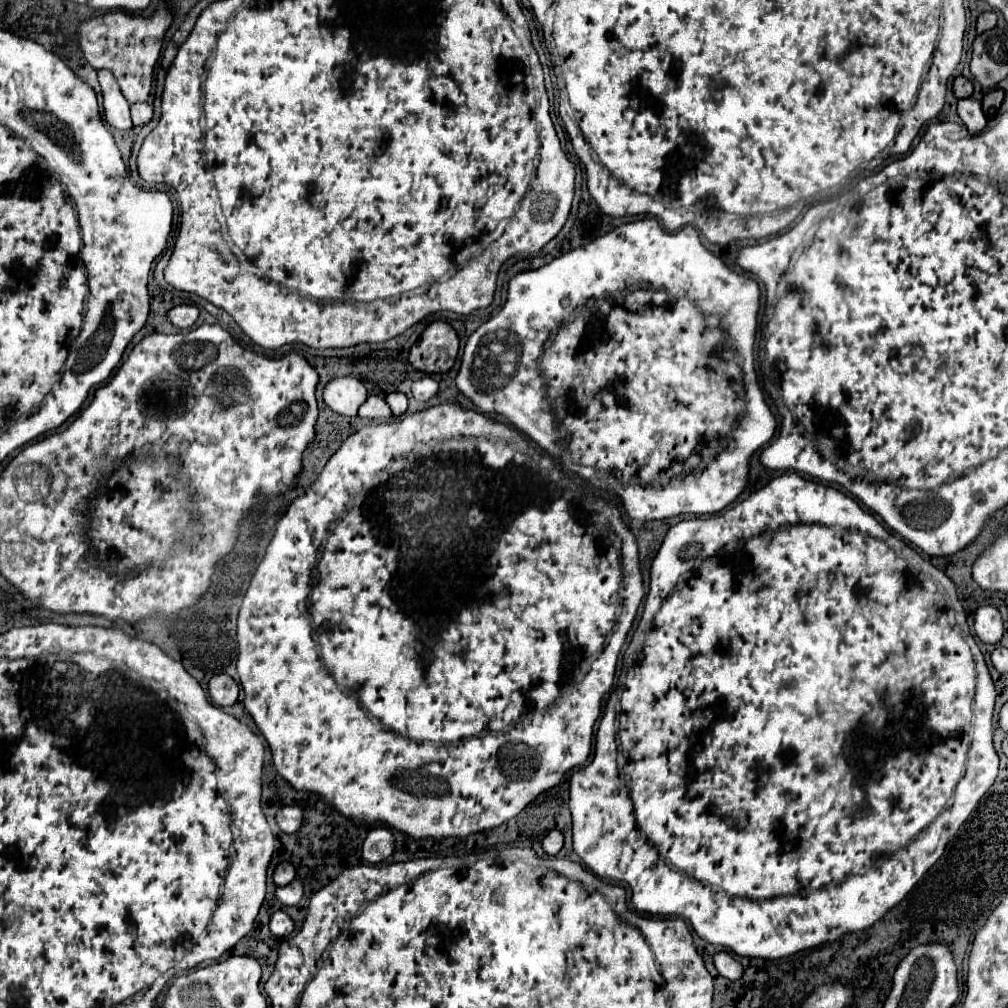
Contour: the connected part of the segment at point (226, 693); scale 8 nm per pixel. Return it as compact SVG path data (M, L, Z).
M218 674L208 682L208 694L216 706L232 706L238 698L238 684L228 674Z

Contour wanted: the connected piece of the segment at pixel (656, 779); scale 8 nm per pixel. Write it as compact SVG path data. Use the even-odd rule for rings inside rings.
M788 472L788 474L782 474L782 476L778 476L778 478L774 478L774 480L772 480L772 482L768 482L768 484L766 484L766 486L762 486L762 488L760 488L760 490L756 490L756 492L752 492L752 494L750 494L750 496L748 496L748 498L746 498L746 500L742 500L742 502L740 502L740 504L732 504L732 506L728 506L728 508L724 508L724 510L722 510L722 512L718 512L718 514L714 514L714 516L704 516L704 518L688 518L688 520L682 520L682 522L678 522L678 524L676 524L676 526L672 526L672 528L670 528L670 530L668 530L668 534L666 534L666 538L664 538L664 542L662 542L662 546L660 546L660 550L658 550L658 554L656 554L656 558L654 558L654 562L652 562L652 568L650 568L650 580L652 580L652 582L650 582L650 592L648 592L648 598L646 598L646 606L644 606L644 614L646 614L646 616L648 616L648 618L650 618L650 620L644 620L644 622L640 622L640 626L638 626L638 630L636 630L636 636L634 636L634 640L632 640L632 644L630 644L630 646L638 646L638 648L630 648L630 650L628 650L628 654L626 654L626 658L624 658L624 666L626 666L626 668L624 668L624 680L622 680L622 682L624 682L624 686L622 686L622 684L620 684L620 702L618 702L618 708L620 708L620 710L618 710L618 724L620 724L620 726L618 726L618 736L620 736L620 744L622 744L622 754L624 754L624 758L626 758L626 766L624 766L624 780L626 780L626 786L624 786L624 780L622 780L622 774L620 774L620 768L618 768L618 744L616 744L616 714L614 714L614 708L612 708L612 706L606 706L606 712L604 712L604 716L602 716L602 720L600 720L600 726L598 726L598 732L596 732L596 752L594 752L594 760L592 760L592 764L588 764L588 766L586 766L586 768L582 768L582 770L580 770L580 772L576 772L576 774L572 774L572 778L570 778L570 812L572 812L572 832L574 832L574 838L576 838L576 842L574 842L574 852L576 852L576 854L578 854L578 856L580 856L580 858L582 858L582 860L584 860L584 864L586 864L586 866L588 866L588 868L590 868L590 870L592 870L592 872L594 872L594 874L598 874L598 876L608 876L608 878L614 878L614 880L620 880L620 882L626 882L626 884L630 884L630 888L632 888L632 906L634 906L634 908L636 908L636 910L638 910L638 912L646 912L646 914L654 914L654 916L684 916L684 918L688 918L688 920L690 920L690 924L692 924L692 928L694 928L694 932L696 932L696 934L698 934L698 936L700 936L700 938L704 938L704 940L706 940L706 942L710 942L710 944L716 944L716 946L726 946L726 948L728 948L728 950L732 950L732 952L736 952L736 954L738 954L738 956L748 956L748 958L768 958L768 960L776 960L776 958L784 958L784 956L792 956L792 954L796 954L796 952L802 952L802 950L808 950L808 948L816 948L816 946L820 946L820 944L826 944L826 942L836 942L836 940L838 940L838 938L840 938L840 936L844 936L844 934L850 934L850 932L860 932L860 930L868 930L868 928L872 928L872 926L874 926L874 924L876 924L876 922L878 922L878 920L880 920L880 918L882 918L882 916L884 916L884 914L886 914L886 912L888 912L888 910L892 910L892 908L894 908L894 906L896 906L896 904L898 904L898 902L902 902L902 900L904 900L904 898L906 898L906 894L908 894L908 892L910 892L910 890L912 890L912 888L914 888L914 886L916 886L916 882L918 882L918 880L920 880L920 878L922 878L922 876L924 876L924 874L926 874L926 872L928 872L928 870L930 870L930 868L932 868L932 866L934 866L934 862L936 862L936 860L938 860L938 858L940 858L940 856L942 856L942 854L944 854L944 848L946 848L946 844L948 844L948 842L950 842L950 840L952 840L952 838L954 838L954 836L956 836L956 832L958 832L958 828L960 828L960 826L962 826L962 824L964 824L964 822L966 822L966 820L968 820L968 816L970 816L970 814L972 814L972 810L974 810L974 808L976 808L976 806L978 806L978 802L980 802L980 800L982 800L982 796L984 796L984 794L986 794L986 792L988 792L988 788L990 788L990 786L992 786L992 784L994 784L994 780L996 780L996 776L998 776L998 754L996 754L996 750L994 750L994 746L992 746L992 714L994 714L994 696L996 696L996 692L994 692L994 682L992 682L992 678L990 678L990 672L989 672L989 670L988 670L988 668L986 668L986 663L985 663L985 660L984 660L984 656L983 656L983 654L982 654L982 653L981 653L981 651L980 651L980 649L979 649L979 647L978 647L978 644L977 644L977 643L976 643L976 642L974 642L974 639L975 639L975 638L974 638L974 636L973 636L973 634L972 634L972 633L971 633L971 632L970 632L970 630L969 630L969 627L968 627L968 626L967 626L967 625L966 625L966 624L965 624L965 623L967 623L967 613L966 613L966 612L965 612L965 610L964 610L964 608L962 608L962 606L960 606L960 602L958 602L958 598L956 598L956 588L954 588L954 584L952 584L952 580L950 580L950 578L948 578L948 576L946 576L946 574L944 574L944 572L943 572L943 571L941 571L941 570L940 570L940 569L938 569L938 568L937 568L937 567L935 567L935 566L934 566L934 565L933 565L933 564L932 564L932 563L931 563L931 562L930 562L930 561L929 561L929 560L925 560L925 559L924 559L924 558L922 558L922 557L921 557L921 556L918 556L918 554L916 554L916 552L915 552L915 551L914 551L914 550L913 550L913 549L912 549L912 548L910 548L910 547L909 547L909 546L907 546L907 545L906 545L906 544L904 544L904 542L902 542L902 540L898 540L898 538L894 538L894 536L890 536L890 532L888 532L888 530L886 530L886 528L884 528L884 526L882 526L882 524L880 524L880 522L878 522L878 520L876 520L876 518L874 518L874 516L872 516L872 514L868 514L868 512L866 512L866 510L862 510L862 508L860 508L860 506L858 506L858 504L856 504L856 502L854 502L854 500L852 500L852 498L850 498L850 496L846 496L846 494L842 494L842 492L840 492L840 490L836 490L836 488L832 488L832 486L826 486L826 484L822 484L822 482L814 482L814 480L806 480L806 478L802 478L802 476L800 476L800 474L796 474L796 472ZM948 597L950 597L950 600L952 600L952 604L954 604L954 608L948 608L948 604L946 604L946 598L948 598ZM634 814L636 814L636 824L638 824L638 826L640 826L640 830L642 830L642 832L644 832L644 834L646 834L646 836L648 836L648 840L646 840L646 838L644 838L644 836L642 836L642 832L638 832L638 826L636 826L636 824L634 824ZM658 854L660 854L660 856L662 856L662 858L664 858L664 860L668 860L668 862L670 862L670 864L674 864L674 866L676 866L676 868L682 868L682 872L680 872L680 870L670 870L670 868L668 868L668 866L666 866L666 864L664 864L664 860L660 860L660 856L658 856Z

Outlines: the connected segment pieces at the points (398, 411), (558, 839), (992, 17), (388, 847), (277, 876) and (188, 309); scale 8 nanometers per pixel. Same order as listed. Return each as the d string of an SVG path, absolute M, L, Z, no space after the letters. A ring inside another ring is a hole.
M392 392L392 394L388 394L388 396L386 396L386 402L388 402L388 406L392 408L392 414L394 414L394 416L402 416L402 414L406 412L406 408L408 408L408 398L406 398L402 392Z
M552 830L552 832L548 832L548 834L546 834L546 838L542 840L544 852L546 852L546 854L550 854L550 856L556 856L556 854L560 852L562 844L564 844L564 836L562 836L562 832L560 832L560 830Z
M984 12L984 14L978 16L978 26L976 26L978 34L982 34L982 32L994 28L994 26L996 26L996 14L994 12Z
M374 828L368 832L364 844L362 844L362 858L370 864L384 862L394 850L394 836L388 828Z
M280 862L278 866L276 866L276 870L274 870L274 882L276 882L276 886L286 886L286 884L290 884L292 880L294 880L294 876L296 876L296 872L294 872L294 866L290 864L290 862Z
M184 304L184 306L174 306L174 308L168 312L168 320L170 320L176 328L180 328L180 330L188 330L188 328L192 328L192 326L196 324L196 320L198 320L198 308L196 308L196 306L188 306L188 304Z

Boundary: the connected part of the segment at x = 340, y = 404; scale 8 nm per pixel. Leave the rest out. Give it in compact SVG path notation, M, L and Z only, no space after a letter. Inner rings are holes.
M342 376L342 378L332 378L324 386L322 398L326 406L332 408L334 412L342 416L356 416L360 404L368 398L368 392L362 380L354 376Z

